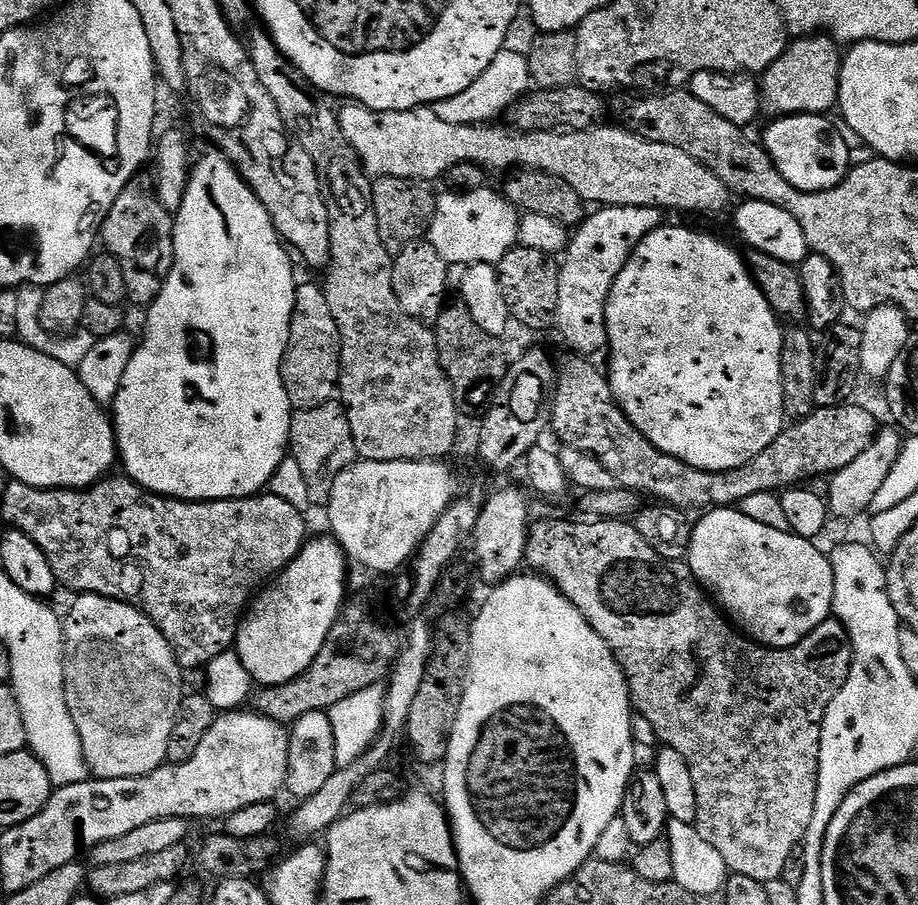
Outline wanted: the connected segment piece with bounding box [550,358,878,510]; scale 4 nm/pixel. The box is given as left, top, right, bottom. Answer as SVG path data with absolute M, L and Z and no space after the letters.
M572 358L568 360L558 372L558 383L556 391L552 394L552 419L550 421L551 431L556 431L559 442L565 448L582 450L582 454L590 454L614 474L617 485L621 489L627 490L633 494L645 492L652 496L653 501L663 502L671 507L681 510L688 508L700 508L699 510L711 510L714 508L731 508L738 506L744 498L759 492L779 493L781 490L799 485L801 482L812 482L815 476L831 477L833 472L842 470L874 442L878 431L876 416L872 412L867 412L864 408L859 408L856 402L830 406L829 408L817 408L816 411L808 415L805 420L798 420L789 423L783 432L762 450L750 462L738 466L734 470L725 472L711 472L710 470L698 470L694 466L686 466L678 458L670 454L662 454L653 446L641 432L634 427L626 418L626 414L618 406L614 398L612 388L608 384L607 375L600 372L592 365L593 361L588 358Z

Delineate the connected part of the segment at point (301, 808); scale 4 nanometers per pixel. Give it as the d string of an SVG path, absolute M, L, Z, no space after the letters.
M416 624L408 632L408 640L401 647L400 655L390 672L392 681L386 684L386 695L384 698L384 729L376 738L376 743L368 749L364 755L358 757L354 762L343 765L338 771L326 781L326 786L318 790L309 800L299 801L295 806L296 813L292 816L292 832L300 839L300 842L308 842L316 835L327 833L328 829L345 815L349 807L348 799L351 792L358 788L371 772L376 772L385 767L384 759L392 752L396 744L396 732L403 733L408 727L410 718L410 706L414 706L414 694L418 694L418 686L422 686L424 667L432 657L434 647L433 625Z

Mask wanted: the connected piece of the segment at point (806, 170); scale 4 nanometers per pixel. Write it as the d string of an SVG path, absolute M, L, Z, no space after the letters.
M803 112L797 116L777 116L764 132L762 143L768 157L778 166L782 178L798 190L821 192L838 186L854 166L852 152L844 141L845 133L828 121L829 117L815 112Z

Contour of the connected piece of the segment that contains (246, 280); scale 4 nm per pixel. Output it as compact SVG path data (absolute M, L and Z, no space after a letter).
M211 151L197 164L195 161L191 165L182 206L174 214L172 268L164 280L158 298L152 301L147 309L149 312L148 321L144 324L144 337L135 345L130 366L126 366L126 375L122 377L122 386L118 390L114 405L118 460L121 465L124 463L123 471L128 479L140 484L148 492L156 492L159 496L172 496L176 500L245 500L248 496L263 493L271 485L274 470L278 470L278 466L290 452L288 439L294 409L282 382L282 362L290 338L290 322L298 283L296 272L292 269L293 257L280 235L276 233L266 206L258 202L254 190L240 176L240 171L224 157L223 152Z

